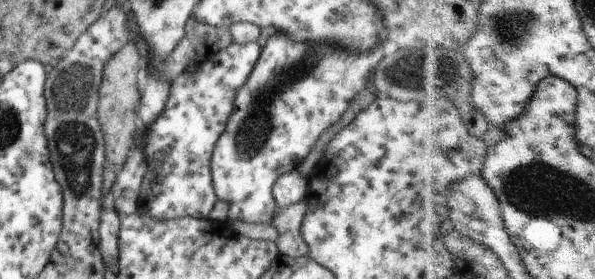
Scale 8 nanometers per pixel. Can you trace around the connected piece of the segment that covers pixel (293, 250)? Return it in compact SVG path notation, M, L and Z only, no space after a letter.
M305 199L288 207L277 207L272 224L278 230L279 237L276 241L280 255L297 258L306 256L309 252L301 234L303 219L308 211Z

